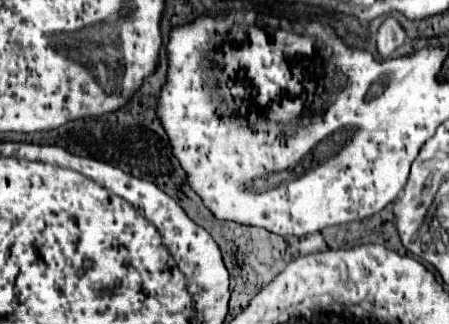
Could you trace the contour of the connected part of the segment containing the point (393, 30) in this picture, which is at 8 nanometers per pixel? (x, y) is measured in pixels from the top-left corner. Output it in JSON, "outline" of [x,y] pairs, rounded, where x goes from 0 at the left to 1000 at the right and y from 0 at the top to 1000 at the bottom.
{"outline":[[[862,52],[840,96],[840,145],[849,176],[866,176],[902,127],[902,90],[875,52]]]}

